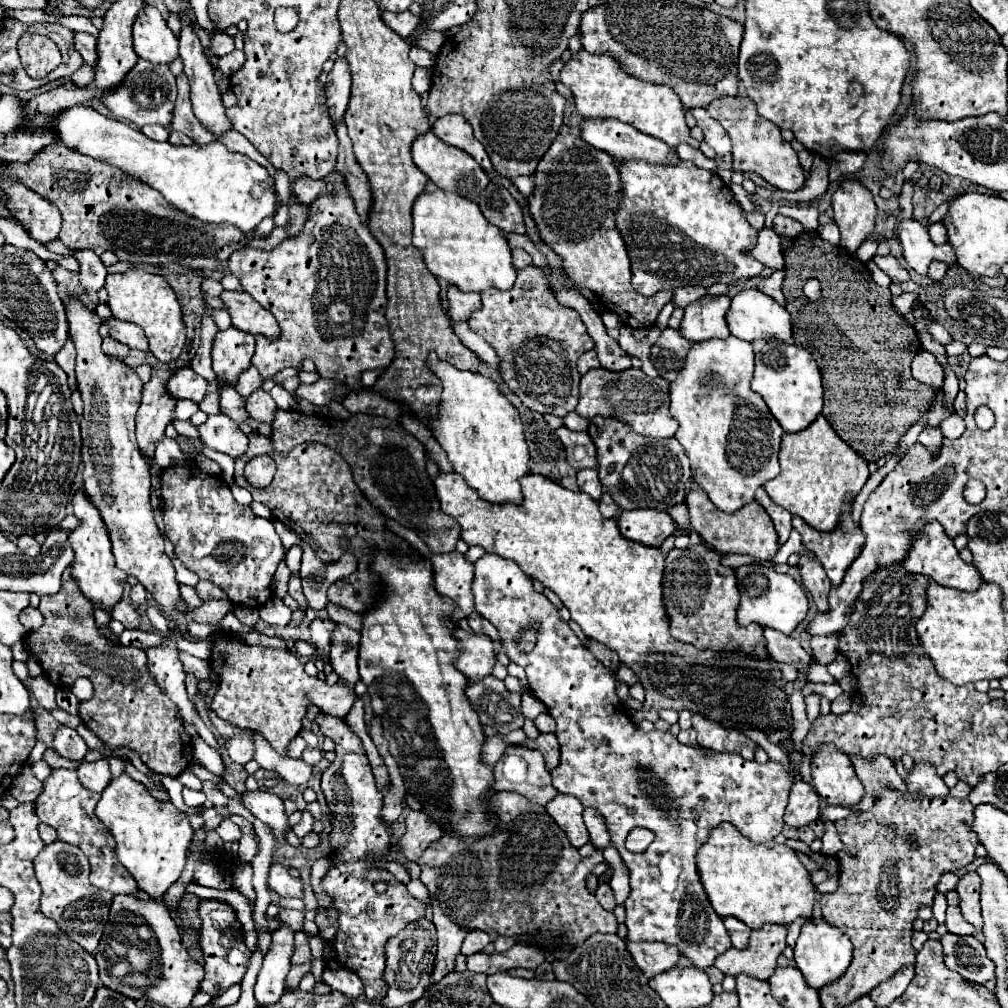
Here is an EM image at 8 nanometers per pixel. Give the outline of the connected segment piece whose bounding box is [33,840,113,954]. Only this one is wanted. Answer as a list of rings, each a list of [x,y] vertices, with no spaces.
[[[55,840],[51,846],[43,848],[39,856],[35,856],[33,864],[35,864],[37,880],[43,888],[43,894],[39,900],[41,912],[47,918],[55,920],[59,928],[65,928],[71,940],[79,942],[83,948],[87,948],[87,952],[93,954],[101,940],[103,928],[109,920],[109,906],[113,902],[113,894],[103,892],[93,884],[89,884],[87,856],[79,848],[63,840]]]

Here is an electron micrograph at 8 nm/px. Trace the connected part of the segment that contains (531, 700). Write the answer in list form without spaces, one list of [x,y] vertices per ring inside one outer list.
[[[532,694],[522,695],[522,713],[527,719],[534,720],[539,714],[547,712],[547,707],[543,702],[536,699]]]

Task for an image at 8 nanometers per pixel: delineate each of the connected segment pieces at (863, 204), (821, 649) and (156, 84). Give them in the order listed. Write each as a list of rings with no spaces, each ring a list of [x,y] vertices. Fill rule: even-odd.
[[[845,180],[831,200],[835,222],[841,230],[841,248],[855,252],[875,228],[877,208],[871,192],[857,180]]]
[[[833,634],[833,636],[813,636],[811,638],[811,656],[817,664],[831,664],[835,660],[835,656],[839,654],[837,652],[837,642],[839,642],[839,636]]]
[[[139,60],[137,66],[125,76],[125,82],[119,88],[103,94],[103,104],[109,110],[109,116],[127,118],[141,128],[147,124],[161,124],[169,128],[173,120],[175,98],[177,98],[177,86],[175,76],[169,72],[169,66]]]

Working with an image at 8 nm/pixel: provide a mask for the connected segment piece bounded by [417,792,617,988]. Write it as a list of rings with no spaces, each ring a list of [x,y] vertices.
[[[497,792],[491,796],[487,814],[489,818],[499,818],[491,834],[481,838],[443,834],[417,858],[417,864],[421,866],[419,880],[429,890],[433,922],[437,926],[437,951],[428,988],[455,970],[455,958],[461,954],[463,936],[471,930],[483,930],[491,936],[491,940],[497,936],[509,936],[515,938],[517,944],[537,946],[543,952],[549,952],[551,948],[575,948],[597,932],[617,932],[613,912],[607,912],[585,886],[585,878],[591,874],[593,866],[603,862],[601,848],[595,848],[595,854],[587,858],[579,856],[579,850],[569,844],[567,836],[555,824],[555,820],[551,820],[547,810],[531,804],[525,796],[515,792]]]

